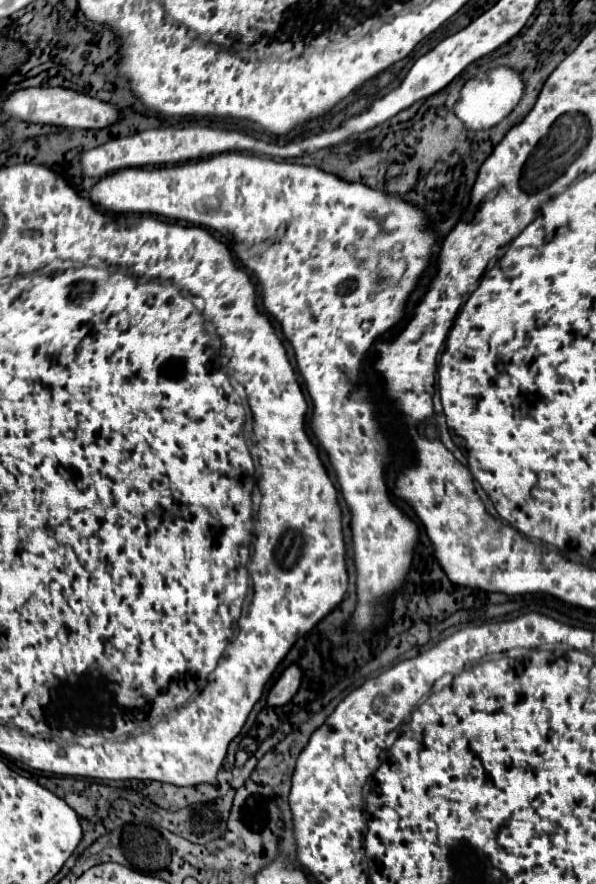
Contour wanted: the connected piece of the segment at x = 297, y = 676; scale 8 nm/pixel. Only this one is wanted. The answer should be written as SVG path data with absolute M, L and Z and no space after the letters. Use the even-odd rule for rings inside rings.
M290 665L278 679L276 683L272 685L270 693L268 693L268 705L270 707L282 707L286 705L298 691L302 683L302 669L300 665Z

